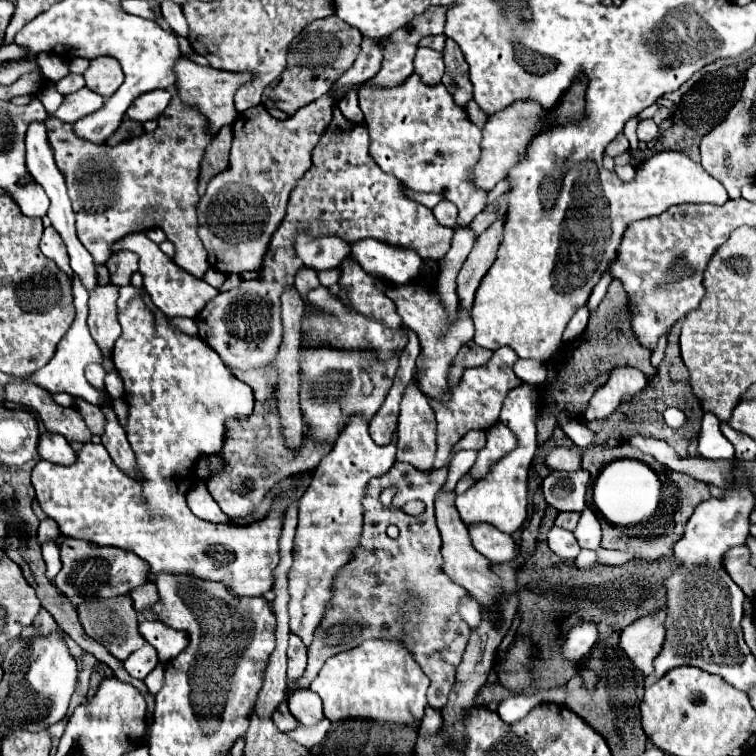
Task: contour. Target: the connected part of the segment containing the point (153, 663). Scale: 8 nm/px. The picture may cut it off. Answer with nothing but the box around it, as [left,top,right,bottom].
[123,643,159,679]

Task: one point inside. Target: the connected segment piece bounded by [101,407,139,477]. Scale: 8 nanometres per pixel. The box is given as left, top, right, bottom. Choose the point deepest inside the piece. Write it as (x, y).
(114, 439)

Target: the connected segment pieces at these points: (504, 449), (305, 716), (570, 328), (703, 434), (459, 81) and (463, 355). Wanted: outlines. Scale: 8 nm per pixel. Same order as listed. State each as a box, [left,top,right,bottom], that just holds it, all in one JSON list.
[[469,423,517,479],[289,689,325,725],[563,305,590,342],[697,415,735,459],[443,39,473,107],[449,341,493,387]]

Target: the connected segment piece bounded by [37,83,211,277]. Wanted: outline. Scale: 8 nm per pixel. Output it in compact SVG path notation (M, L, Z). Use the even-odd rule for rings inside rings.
M43 83L37 99L49 115L45 127L55 163L69 189L79 241L91 253L93 261L105 263L111 255L111 245L123 235L159 227L175 245L173 261L191 275L203 277L209 263L207 251L197 237L197 177L205 147L211 143L205 115L197 107L181 101L179 95L173 95L167 109L159 115L153 133L143 133L109 147L77 137L71 123L53 117L63 101L63 95L53 83Z

